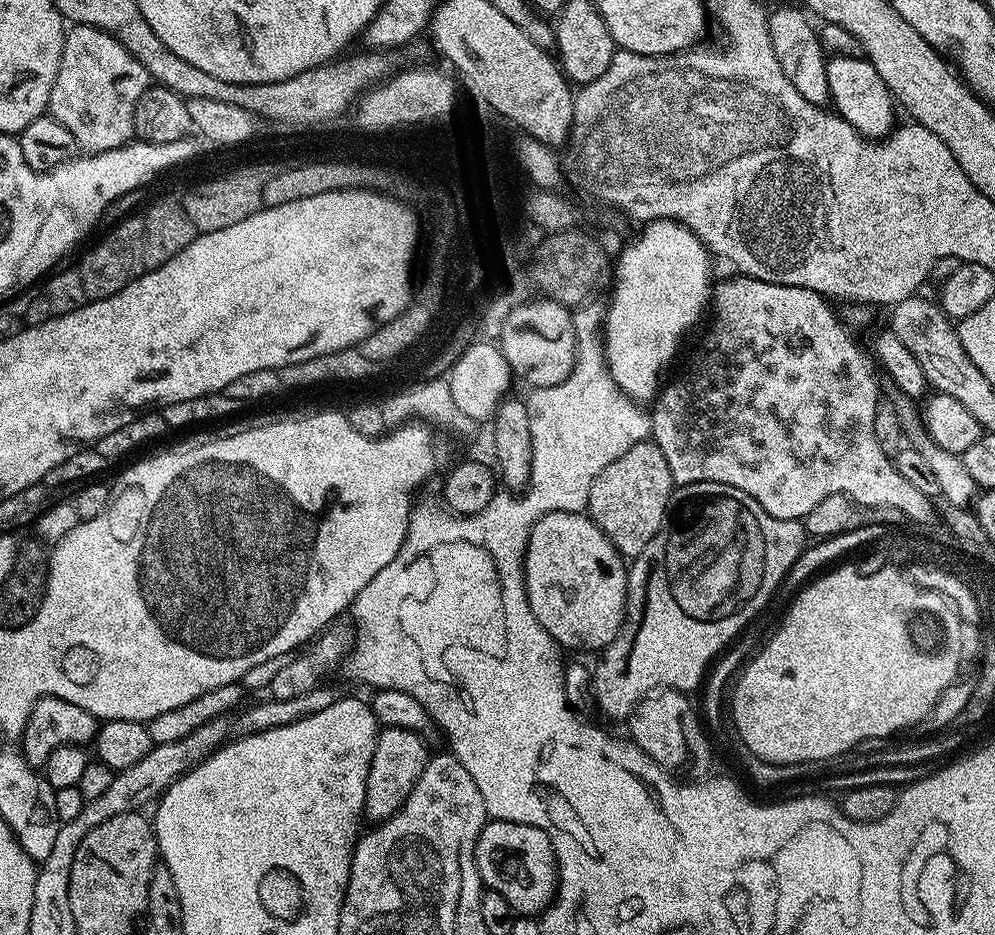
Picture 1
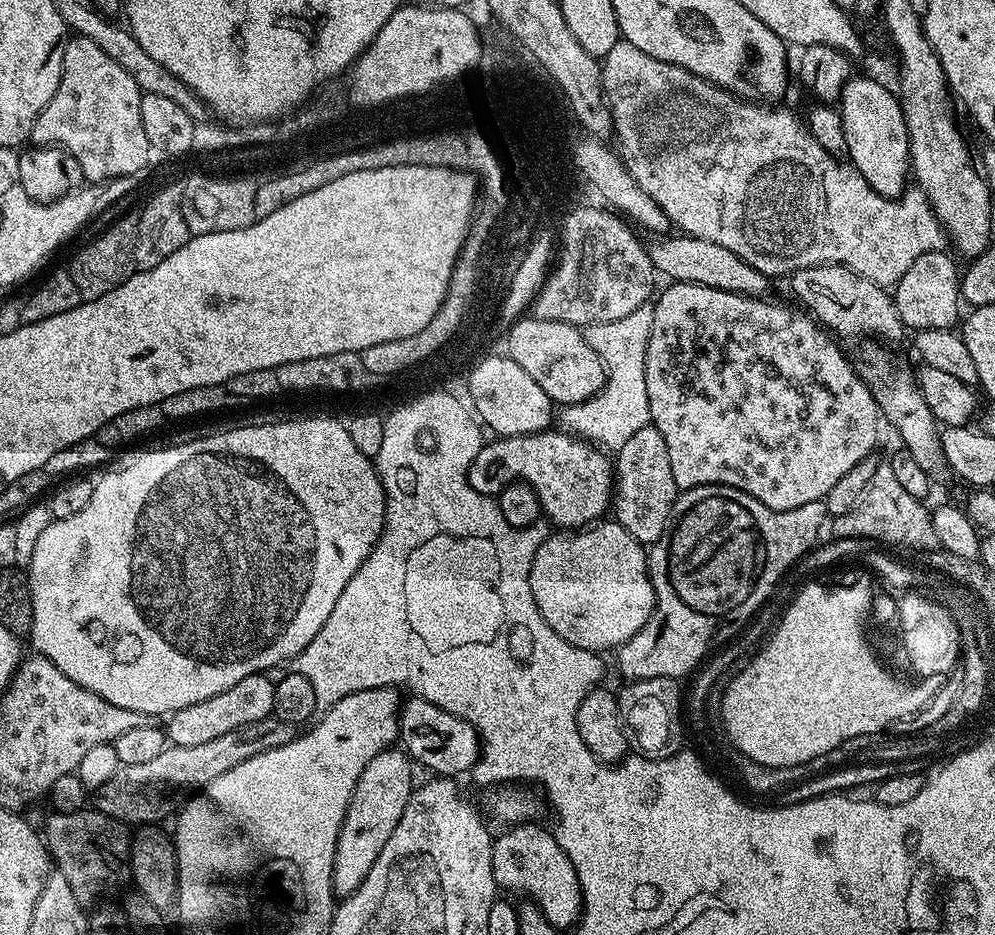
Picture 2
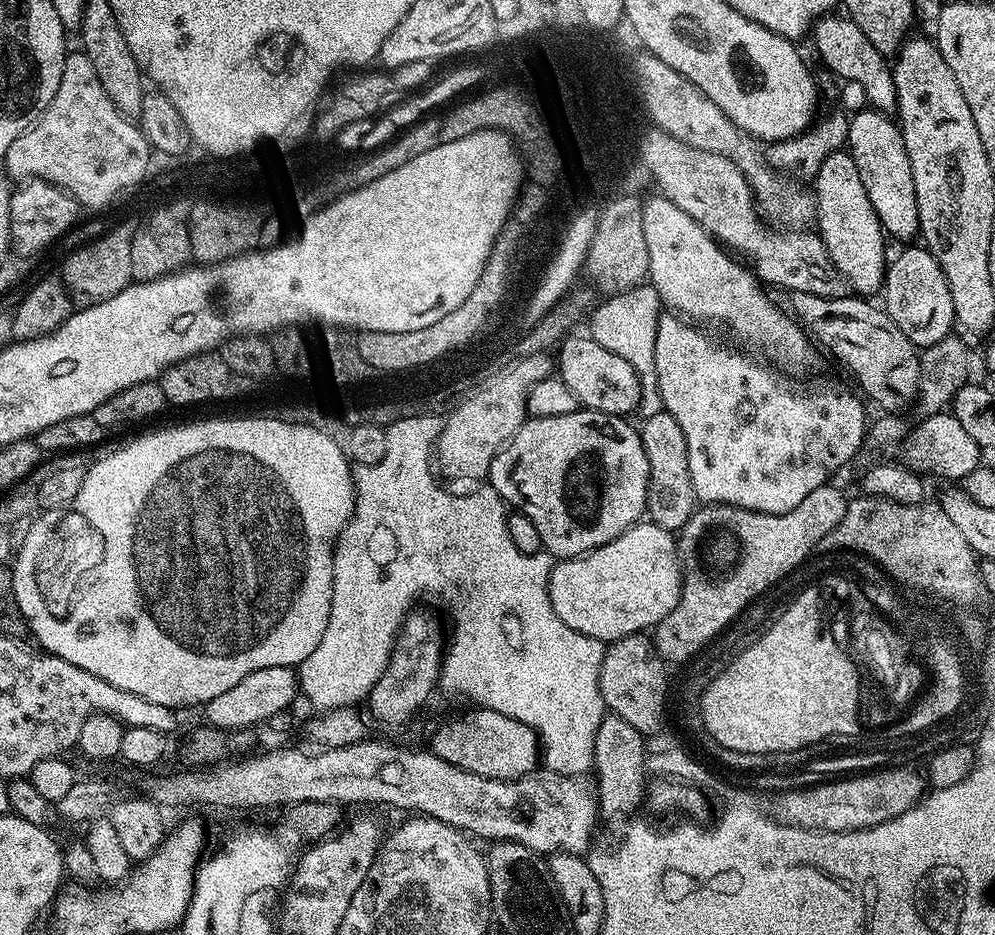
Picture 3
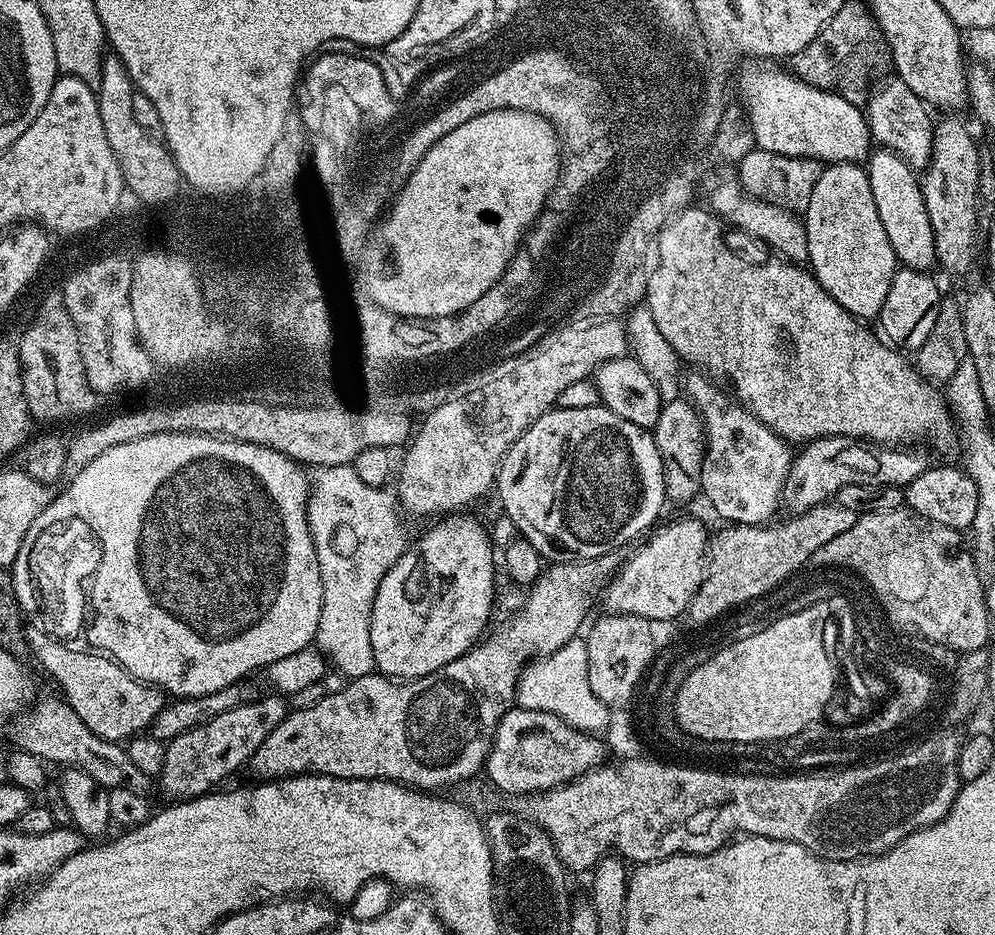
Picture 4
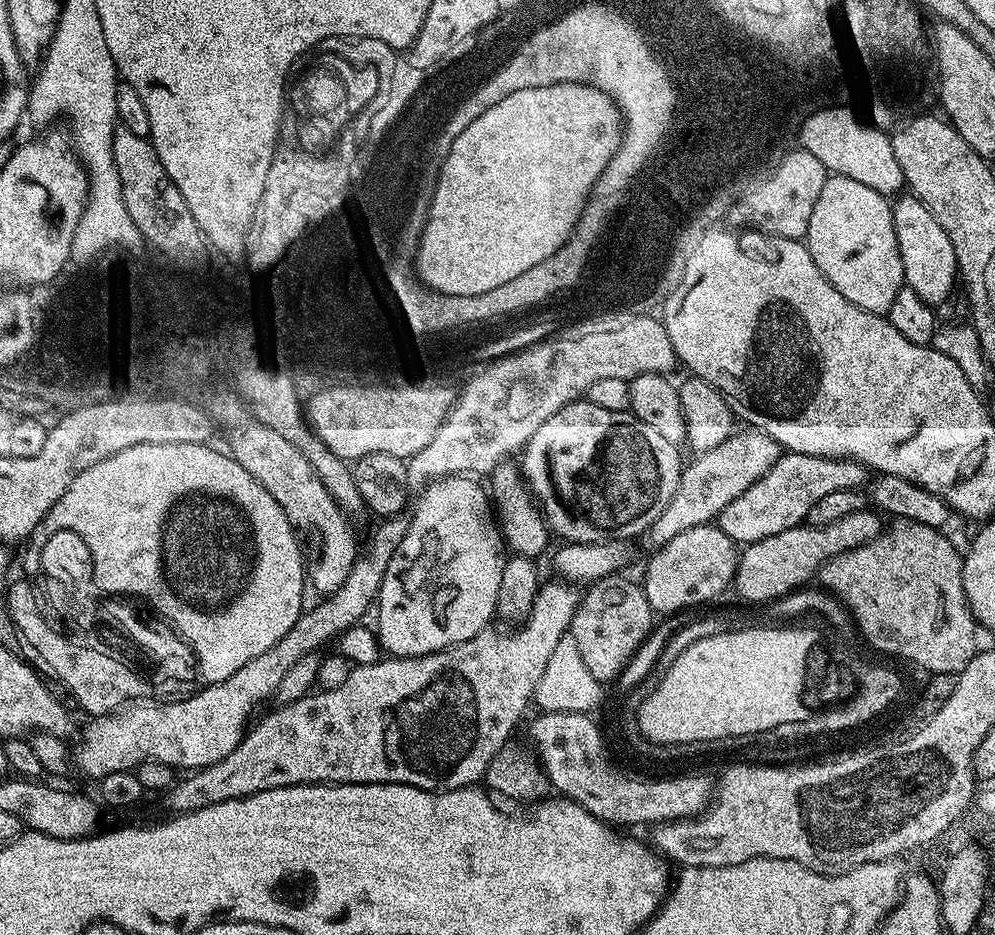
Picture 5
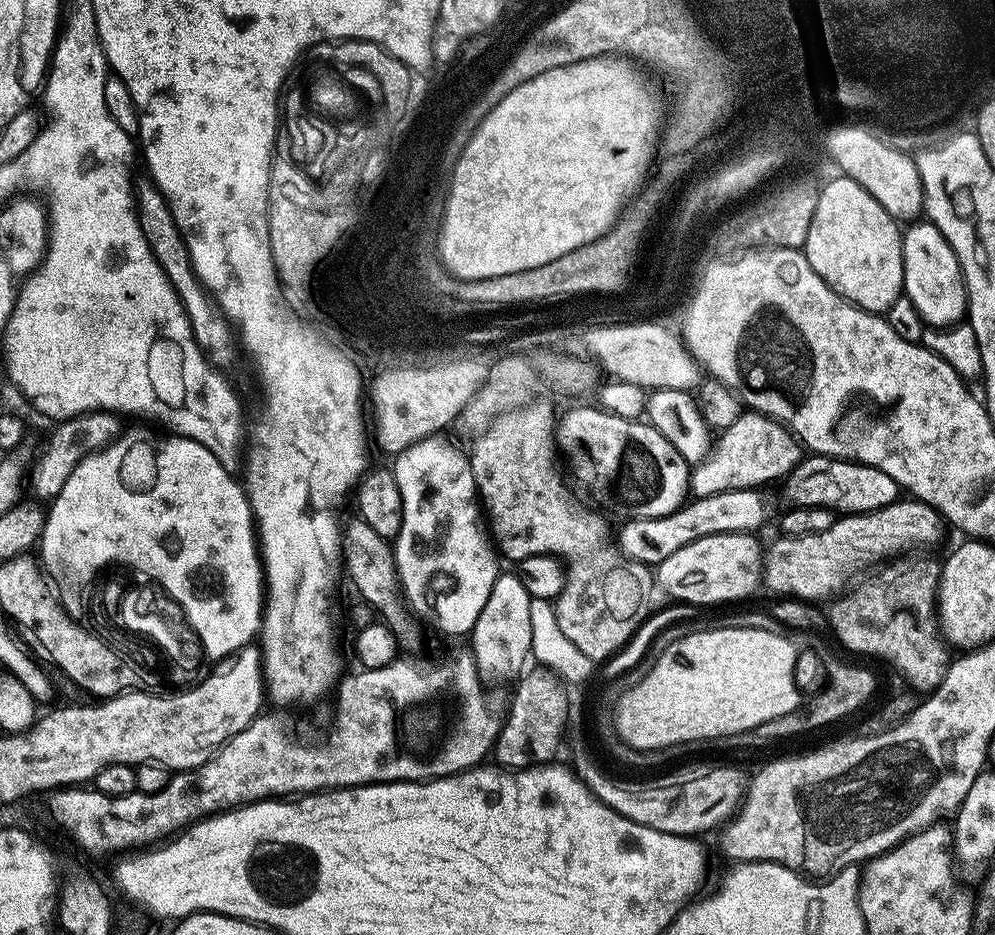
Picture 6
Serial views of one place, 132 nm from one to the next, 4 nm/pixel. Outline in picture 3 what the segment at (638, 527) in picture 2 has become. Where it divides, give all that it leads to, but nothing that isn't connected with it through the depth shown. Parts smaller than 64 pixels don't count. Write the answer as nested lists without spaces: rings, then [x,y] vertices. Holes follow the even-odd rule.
[[[658,411],[643,422],[645,424],[639,425],[638,431],[642,438],[642,446],[646,450],[646,458],[650,462],[646,516],[651,523],[676,534],[698,507],[694,486],[690,486],[690,462],[686,458],[686,438],[682,435],[682,426],[674,422],[669,412]]]

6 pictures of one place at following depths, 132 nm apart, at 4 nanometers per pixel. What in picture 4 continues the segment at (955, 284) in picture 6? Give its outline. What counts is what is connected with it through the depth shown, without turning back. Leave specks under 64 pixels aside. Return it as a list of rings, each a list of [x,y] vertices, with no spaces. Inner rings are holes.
[[[877,147],[866,161],[870,182],[870,194],[874,194],[874,206],[878,206],[878,218],[886,229],[886,238],[894,246],[897,261],[905,268],[928,272],[937,267],[934,230],[930,230],[930,214],[926,214],[924,189],[919,175],[897,152]]]

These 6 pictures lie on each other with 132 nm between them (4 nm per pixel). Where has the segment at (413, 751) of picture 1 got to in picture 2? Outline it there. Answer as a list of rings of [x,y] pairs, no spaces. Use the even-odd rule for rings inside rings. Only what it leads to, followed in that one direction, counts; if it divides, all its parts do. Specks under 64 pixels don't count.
[[[396,746],[384,749],[366,762],[366,770],[362,770],[362,778],[358,778],[358,786],[354,786],[342,830],[338,834],[338,846],[334,850],[332,891],[337,897],[343,898],[358,890],[362,878],[370,874],[370,866],[374,866],[378,854],[382,854],[386,838],[394,834],[394,826],[398,826],[402,810],[406,810],[406,802],[410,802],[414,791],[412,768],[414,764],[407,751]]]

